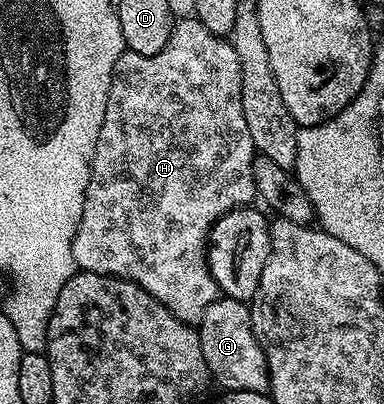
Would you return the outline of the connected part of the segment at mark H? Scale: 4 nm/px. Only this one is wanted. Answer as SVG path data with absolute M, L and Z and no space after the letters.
M194 16L183 18L180 22L178 19L172 25L169 40L165 48L161 48L161 52L153 56L125 52L120 56L115 71L111 73L111 91L107 97L101 136L97 136L97 148L93 152L85 208L73 240L73 256L76 267L80 271L88 270L94 274L108 274L114 278L129 280L145 288L149 296L161 300L161 304L165 304L165 308L169 308L169 312L173 312L177 320L192 324L198 324L202 320L209 304L213 304L221 296L219 286L213 280L207 263L209 232L218 218L225 216L231 210L239 209L240 206L254 203L257 198L253 180L253 159L256 158L257 151L249 136L249 128L245 125L245 112L241 112L242 83L241 64L230 41L226 37L209 32L209 28L205 28L205 24L201 24Z

